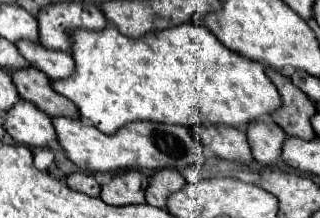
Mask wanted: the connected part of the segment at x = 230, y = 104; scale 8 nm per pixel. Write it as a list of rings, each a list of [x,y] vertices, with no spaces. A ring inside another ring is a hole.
[[[197,22],[173,26],[163,32],[149,32],[141,40],[123,36],[115,26],[107,26],[101,32],[75,30],[71,54],[77,70],[67,80],[53,82],[53,90],[69,98],[79,114],[105,134],[115,134],[119,128],[143,120],[185,128],[201,124],[245,130],[251,122],[263,120],[281,106],[281,94],[267,78],[265,66],[227,50],[203,24]]]

